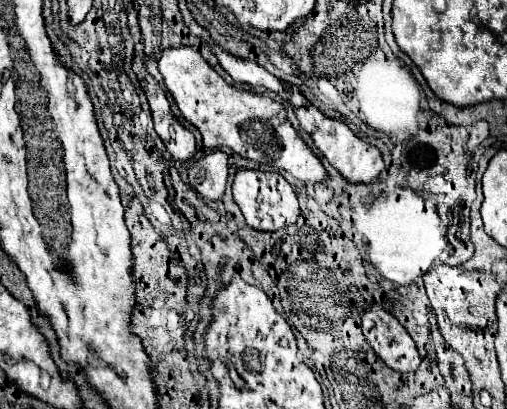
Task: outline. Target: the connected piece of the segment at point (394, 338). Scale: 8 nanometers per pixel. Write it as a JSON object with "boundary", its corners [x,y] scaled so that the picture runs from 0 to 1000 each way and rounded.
{"boundary":[[[736,746],[716,765],[716,819],[759,892],[775,907],[822,907],[830,878],[819,834],[803,804],[751,746]]]}

